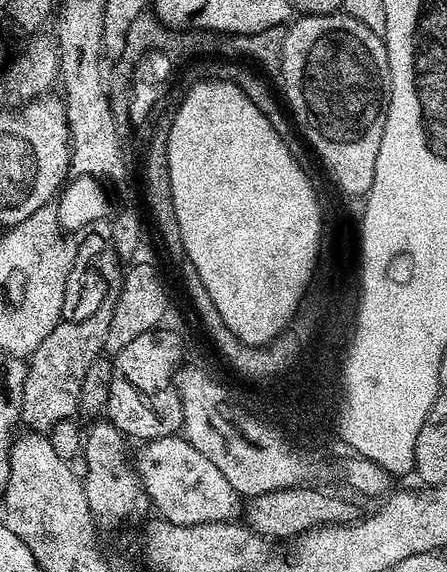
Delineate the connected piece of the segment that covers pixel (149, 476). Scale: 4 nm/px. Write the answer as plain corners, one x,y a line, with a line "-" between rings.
183,436
159,437
143,442
139,448
134,453
134,468
149,502
160,508
159,516
163,520
175,525
197,525
230,521
237,516
238,495
226,483
226,475

